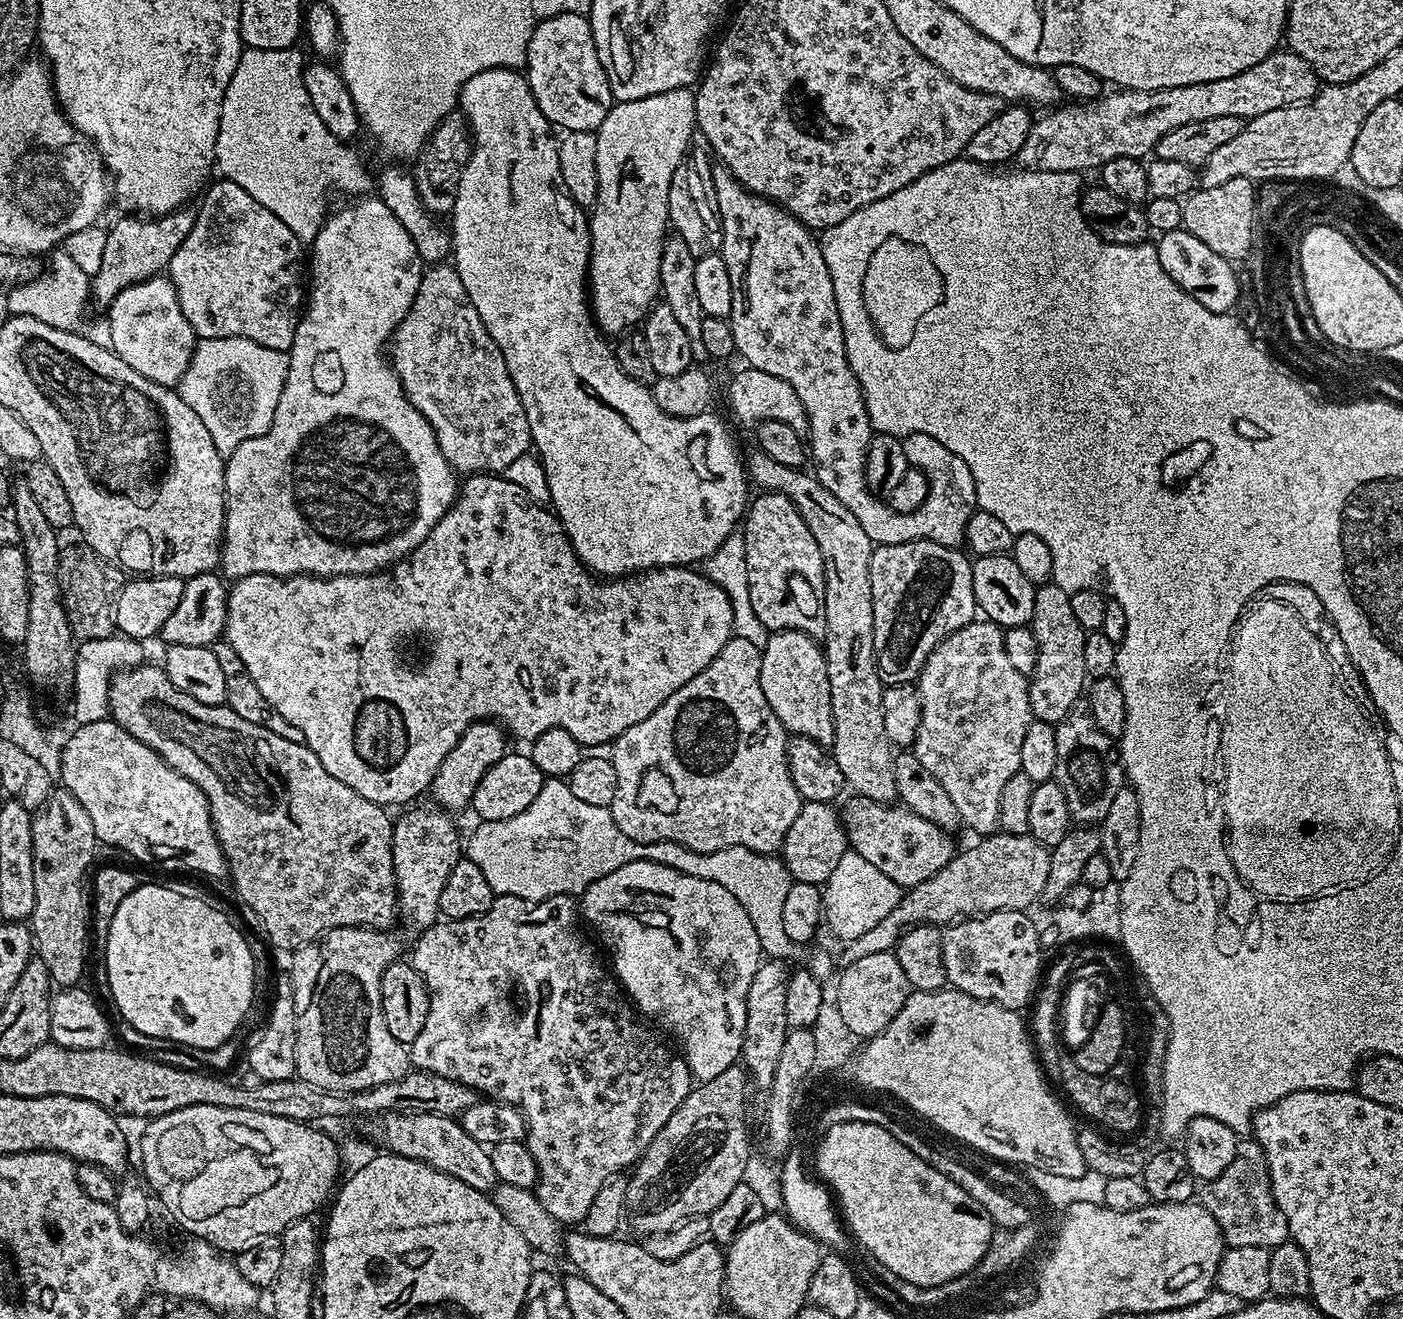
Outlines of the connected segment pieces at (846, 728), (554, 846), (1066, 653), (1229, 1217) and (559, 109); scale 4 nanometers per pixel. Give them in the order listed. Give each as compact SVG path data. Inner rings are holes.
M752 450L746 456L746 476L757 489L765 492L786 494L790 502L802 514L810 534L814 534L814 542L818 542L818 550L822 554L824 563L824 660L828 663L828 681L830 682L830 702L834 714L834 734L830 741L830 751L838 762L838 770L842 770L845 785L855 795L865 796L878 804L891 805L897 799L896 783L894 782L893 745L888 743L884 733L884 703L882 694L885 685L880 682L880 675L876 672L876 651L874 650L874 606L872 605L872 591L870 590L870 558L874 547L872 540L866 538L866 530L858 523L858 518L818 482L815 475L799 468L781 466L770 458L770 454L759 450Z
M545 779L542 790L538 790L538 798L522 810L522 814L514 814L509 820L489 820L477 823L476 833L472 836L472 852L470 858L486 874L486 882L490 882L496 896L517 896L523 900L545 900L551 896L572 896L583 893L598 878L610 874L610 870L618 870L618 866L626 866L626 862L649 860L655 864L665 864L679 872L691 872L694 878L702 878L710 882L718 882L718 886L726 886L734 898L750 914L750 922L754 922L754 930L758 930L760 951L765 957L791 961L791 956L798 952L797 945L786 938L786 930L782 926L782 909L786 903L786 894L790 894L793 884L792 875L786 870L783 859L772 854L749 852L746 848L723 848L717 852L695 852L674 842L658 842L657 844L638 844L626 838L612 817L611 807L589 806L581 802L575 794L570 794L570 786L563 779Z
M1053 582L1037 587L1030 627L1038 642L1038 662L1028 682L1030 710L1035 719L1055 726L1069 719L1068 711L1085 691L1082 646L1086 633L1082 626L1078 626L1078 618L1074 618L1070 595Z
M1254 1138L1239 1141L1238 1154L1218 1178L1207 1181L1199 1189L1198 1202L1218 1222L1228 1248L1256 1246L1269 1250L1289 1243L1288 1227L1282 1210L1274 1202L1270 1176L1262 1148ZM1248 1139L1248 1140L1244 1140Z
M560 12L557 16L543 17L532 29L526 75L530 90L542 114L549 124L564 132L595 132L602 126L606 114L612 109L614 101L610 82L598 58L598 50L594 46L592 21L587 15L578 12Z

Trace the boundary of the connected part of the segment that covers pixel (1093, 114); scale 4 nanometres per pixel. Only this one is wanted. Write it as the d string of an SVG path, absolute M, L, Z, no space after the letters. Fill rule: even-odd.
M1277 50L1275 52L1271 52L1266 58L1262 58L1262 62L1258 62L1254 66L1250 66L1250 70L1242 70L1242 74L1234 74L1234 78L1218 78L1214 82L1198 82L1194 86L1174 86L1173 88L1167 88L1166 90L1154 90L1153 92L1133 92L1131 90L1112 90L1116 92L1112 92L1109 94L1101 95L1099 100L1093 100L1091 102L1080 102L1077 103L1075 106L1068 106L1072 108L1064 108L1065 106L1057 107L1055 110L1049 111L1052 112L1049 116L1044 116L1035 121L1032 125L1032 129L1030 130L1030 134L1026 138L1026 142L1022 146L1022 150L1019 154L1017 154L1015 163L1019 165L1021 169L1024 170L1035 170L1037 172L1079 172L1081 174L1087 173L1087 168L1092 168L1092 170L1098 170L1101 168L1103 164L1106 162L1110 162L1110 158L1144 158L1144 155L1151 153L1153 149L1156 147L1156 143L1158 142L1158 138L1162 138L1162 134L1170 134L1170 130L1178 130L1178 126L1186 126L1186 122L1206 122L1206 118L1226 118L1227 116L1239 116L1241 118L1251 118L1253 116L1257 116L1258 114L1266 114L1266 110L1278 110L1279 108L1285 108L1287 104L1303 104L1306 100L1312 100L1315 98L1317 92L1320 91L1322 87L1322 81L1316 77L1314 74L1314 70L1308 63L1306 63L1302 58L1298 58L1298 54L1294 54L1293 52L1287 50Z

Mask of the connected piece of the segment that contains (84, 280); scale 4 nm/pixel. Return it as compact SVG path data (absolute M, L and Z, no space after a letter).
M56 250L51 253L52 261L48 269L41 271L33 280L13 287L8 292L8 310L11 315L25 316L26 318L38 318L38 322L46 322L46 326L54 326L58 330L67 332L79 329L80 319L84 316L84 307L90 304L90 276L84 273L84 268L65 250Z

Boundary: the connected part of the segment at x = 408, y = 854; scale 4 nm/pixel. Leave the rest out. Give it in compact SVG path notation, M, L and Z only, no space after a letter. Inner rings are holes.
M439 806L412 808L395 817L392 826L392 858L396 875L396 898L402 916L415 930L429 928L440 916L442 886L446 886L446 874L462 858L460 832L451 815Z

